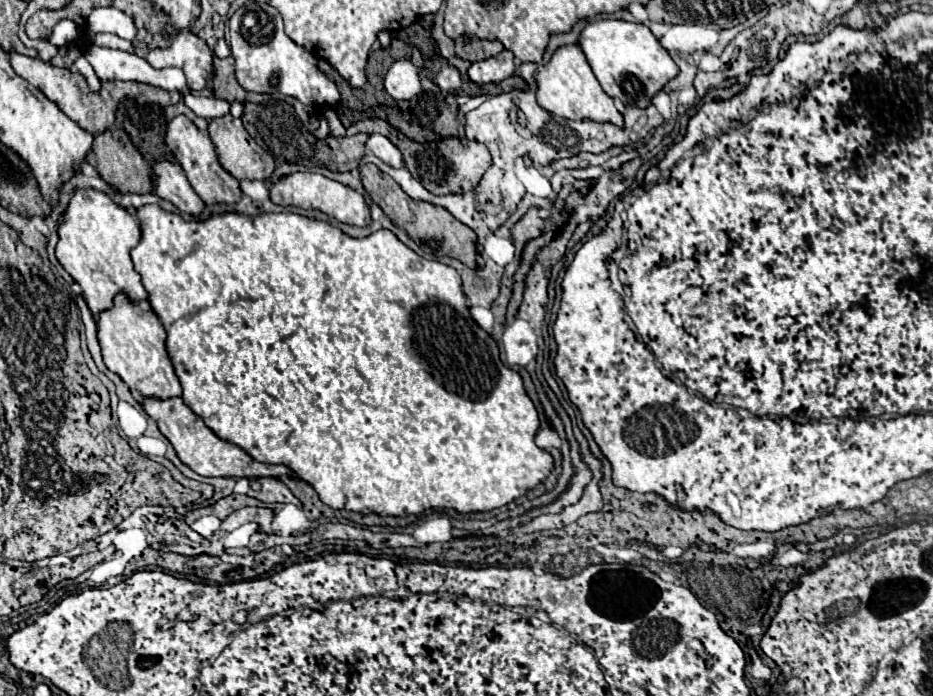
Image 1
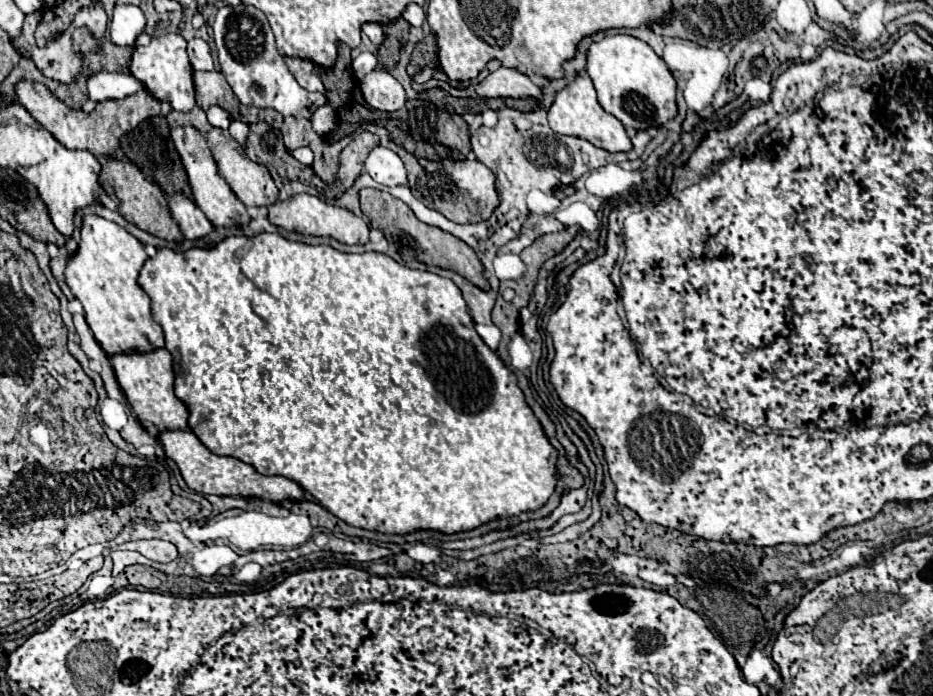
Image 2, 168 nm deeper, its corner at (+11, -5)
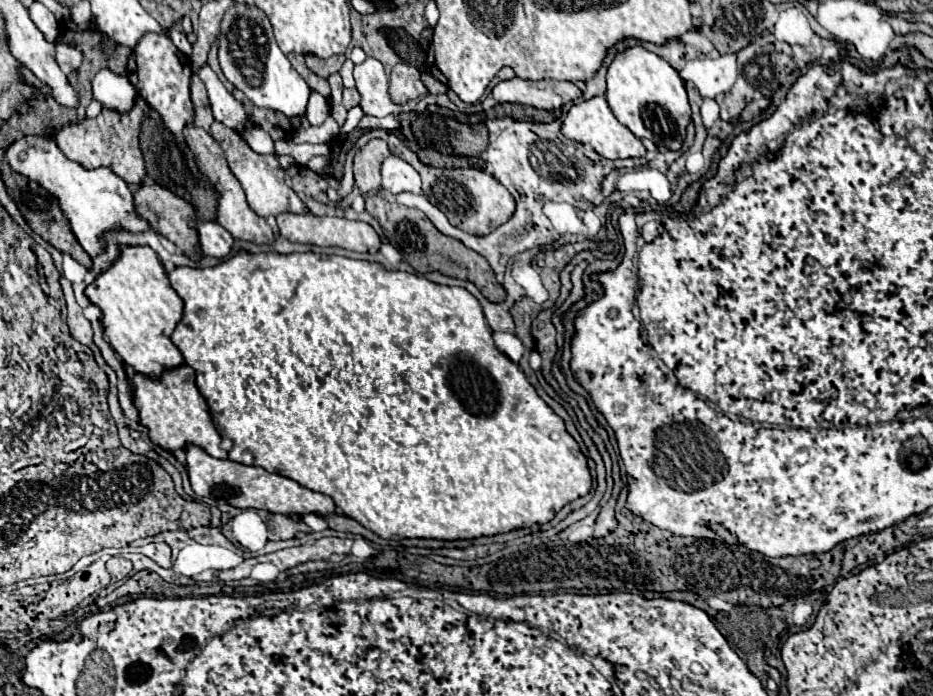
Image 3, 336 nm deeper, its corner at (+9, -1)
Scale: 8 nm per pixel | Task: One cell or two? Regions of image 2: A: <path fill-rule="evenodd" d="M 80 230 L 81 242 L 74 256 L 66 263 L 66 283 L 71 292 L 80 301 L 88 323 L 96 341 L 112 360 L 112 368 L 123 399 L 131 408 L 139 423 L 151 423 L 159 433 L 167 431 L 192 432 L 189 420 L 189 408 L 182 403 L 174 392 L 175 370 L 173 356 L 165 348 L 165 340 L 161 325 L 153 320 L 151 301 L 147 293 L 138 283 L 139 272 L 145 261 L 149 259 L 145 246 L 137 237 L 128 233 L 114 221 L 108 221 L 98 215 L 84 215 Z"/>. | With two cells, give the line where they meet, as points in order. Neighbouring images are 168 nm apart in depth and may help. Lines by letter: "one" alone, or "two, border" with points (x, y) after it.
A: two, border (164, 348), (155, 348), (144, 353), (119, 352), (110, 356)

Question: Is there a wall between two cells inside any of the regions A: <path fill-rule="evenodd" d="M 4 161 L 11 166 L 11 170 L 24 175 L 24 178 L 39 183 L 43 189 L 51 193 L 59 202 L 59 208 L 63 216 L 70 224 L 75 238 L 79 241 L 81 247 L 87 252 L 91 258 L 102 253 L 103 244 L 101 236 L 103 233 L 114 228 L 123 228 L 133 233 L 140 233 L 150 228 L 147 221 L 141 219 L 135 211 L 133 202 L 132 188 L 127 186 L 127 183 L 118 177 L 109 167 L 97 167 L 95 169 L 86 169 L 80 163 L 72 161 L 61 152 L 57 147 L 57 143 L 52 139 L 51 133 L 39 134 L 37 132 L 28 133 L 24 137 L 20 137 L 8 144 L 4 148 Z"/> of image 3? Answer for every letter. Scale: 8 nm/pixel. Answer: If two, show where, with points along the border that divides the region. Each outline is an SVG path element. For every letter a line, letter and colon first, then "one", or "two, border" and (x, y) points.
A: one

